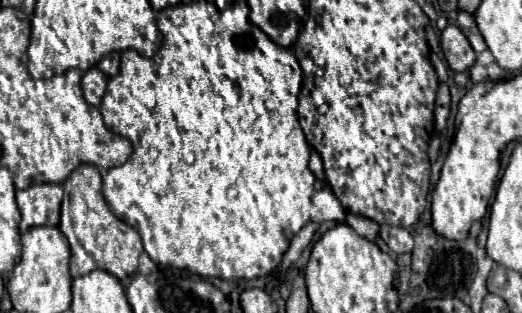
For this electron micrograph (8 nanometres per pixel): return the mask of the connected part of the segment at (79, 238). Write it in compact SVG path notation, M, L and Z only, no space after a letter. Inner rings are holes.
M80 164L80 168L76 168L70 174L70 178L62 184L62 188L64 188L64 200L62 200L60 230L70 240L70 248L72 248L70 274L72 278L82 276L96 266L114 274L118 280L132 276L138 268L138 256L144 250L142 240L134 228L124 224L110 212L110 208L102 196L102 178L100 178L98 168L92 164ZM64 204L68 204L66 212L64 212Z

